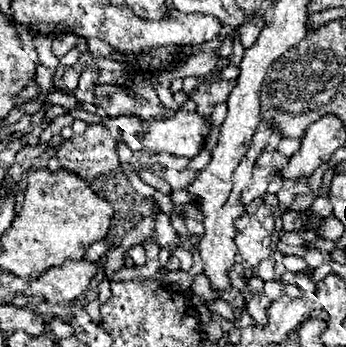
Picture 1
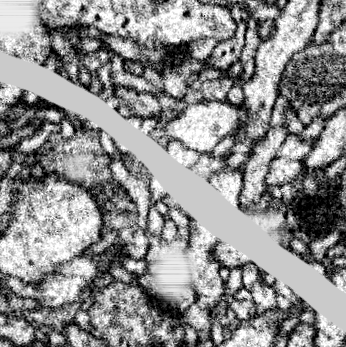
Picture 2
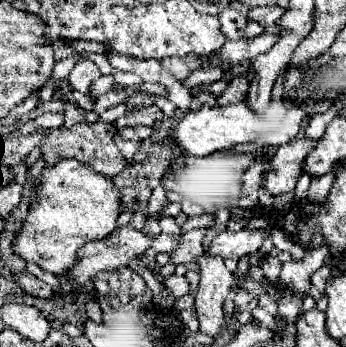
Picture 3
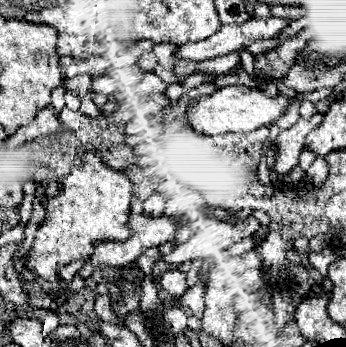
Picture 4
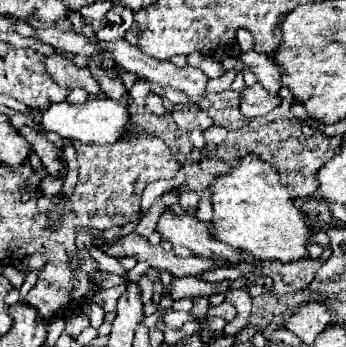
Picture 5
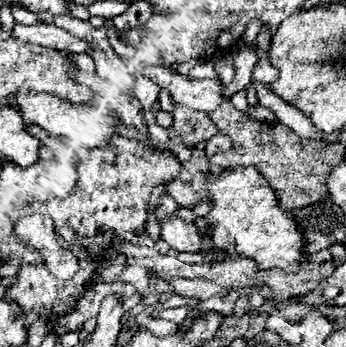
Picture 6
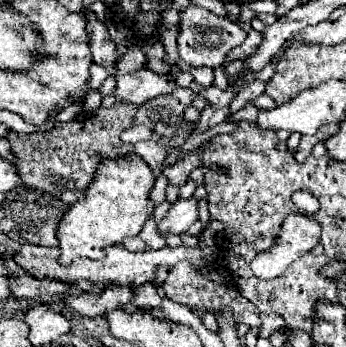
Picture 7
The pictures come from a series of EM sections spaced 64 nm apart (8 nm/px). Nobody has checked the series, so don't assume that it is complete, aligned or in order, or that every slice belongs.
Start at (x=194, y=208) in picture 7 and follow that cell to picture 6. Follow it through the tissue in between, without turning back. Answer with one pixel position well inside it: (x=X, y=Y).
(x=183, y=237)

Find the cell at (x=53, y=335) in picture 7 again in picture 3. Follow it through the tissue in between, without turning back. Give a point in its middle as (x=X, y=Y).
(x=27, y=320)

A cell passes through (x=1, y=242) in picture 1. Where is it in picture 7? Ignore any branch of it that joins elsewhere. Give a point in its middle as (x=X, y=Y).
(x=117, y=205)

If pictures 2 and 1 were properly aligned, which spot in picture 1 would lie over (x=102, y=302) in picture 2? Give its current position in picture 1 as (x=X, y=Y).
(x=115, y=296)

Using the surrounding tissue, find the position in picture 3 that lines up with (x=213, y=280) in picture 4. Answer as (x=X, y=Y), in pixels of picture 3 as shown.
(x=207, y=286)

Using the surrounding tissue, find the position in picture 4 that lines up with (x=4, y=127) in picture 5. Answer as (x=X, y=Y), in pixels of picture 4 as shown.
(x=340, y=112)

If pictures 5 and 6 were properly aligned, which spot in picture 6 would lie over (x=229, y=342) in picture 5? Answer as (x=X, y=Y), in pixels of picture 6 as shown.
(x=215, y=341)

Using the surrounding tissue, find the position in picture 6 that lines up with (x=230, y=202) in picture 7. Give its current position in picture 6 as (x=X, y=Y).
(x=122, y=212)

